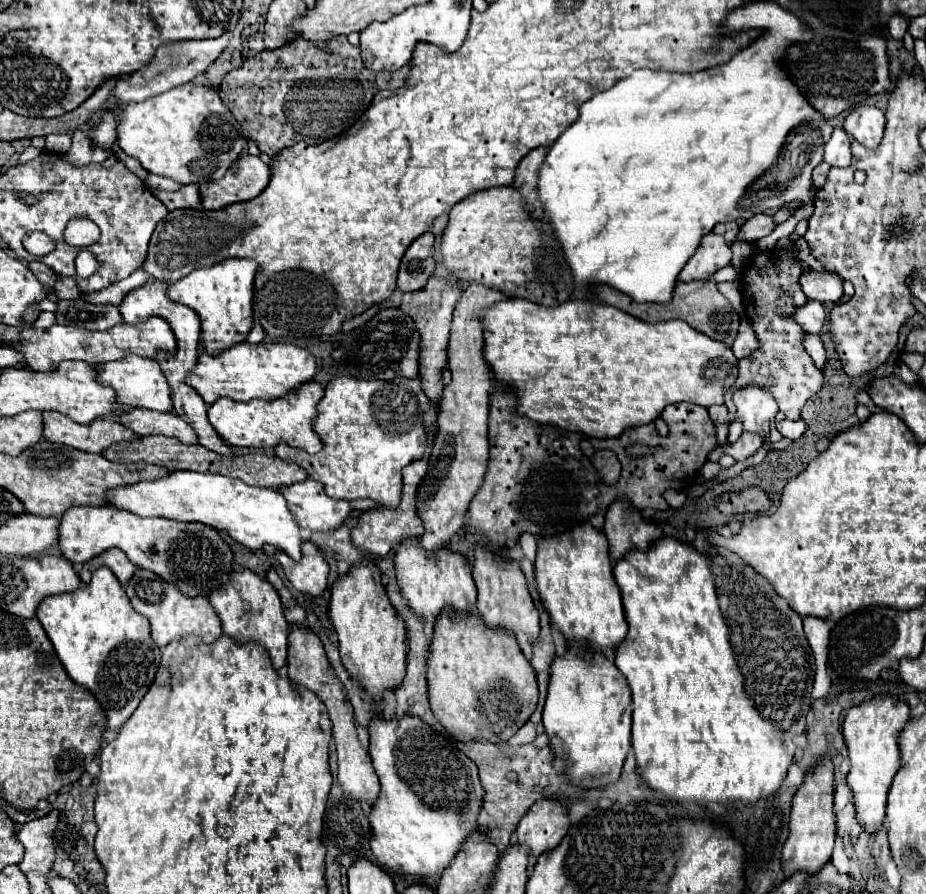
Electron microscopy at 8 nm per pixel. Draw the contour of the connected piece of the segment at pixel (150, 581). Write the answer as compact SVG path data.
M136 569L136 573L132 575L132 579L126 585L126 595L128 595L132 607L140 615L146 615L146 619L150 621L152 641L160 647L164 647L172 641L180 641L186 635L198 635L202 643L210 645L212 641L218 641L222 635L220 619L206 597L188 599L174 585L166 583L164 579L156 577L154 573L148 573L144 569Z

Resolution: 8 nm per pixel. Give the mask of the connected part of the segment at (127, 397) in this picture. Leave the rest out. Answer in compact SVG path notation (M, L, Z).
M128 355L118 361L110 361L102 367L98 367L98 381L102 385L112 385L118 401L130 407L144 407L144 409L154 409L154 411L172 411L172 393L170 385L154 359L138 357L138 355Z

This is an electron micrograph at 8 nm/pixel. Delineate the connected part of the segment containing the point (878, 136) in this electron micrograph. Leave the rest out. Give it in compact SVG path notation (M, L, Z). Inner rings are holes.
M874 105L868 107L856 107L844 121L844 129L848 135L858 139L864 147L876 149L882 141L884 129L886 129L886 117L884 111L880 111Z

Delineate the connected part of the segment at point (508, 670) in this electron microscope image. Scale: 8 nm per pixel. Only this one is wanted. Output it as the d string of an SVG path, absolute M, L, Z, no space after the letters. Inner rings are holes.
M444 613L438 617L434 625L434 639L430 645L430 659L428 659L428 695L432 713L438 723L458 741L508 741L520 725L528 721L534 713L538 703L538 685L532 665L522 655L516 639L506 631L492 631L488 629L478 615L462 617L456 613Z

